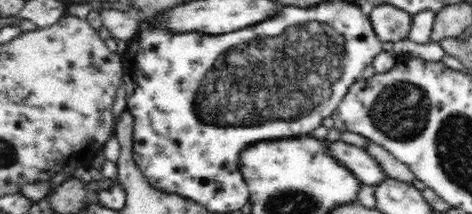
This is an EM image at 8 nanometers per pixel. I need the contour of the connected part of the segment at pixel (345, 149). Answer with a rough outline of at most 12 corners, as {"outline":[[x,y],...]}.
{"outline":[[330,142],[331,156],[363,184],[386,178],[365,150]]}

